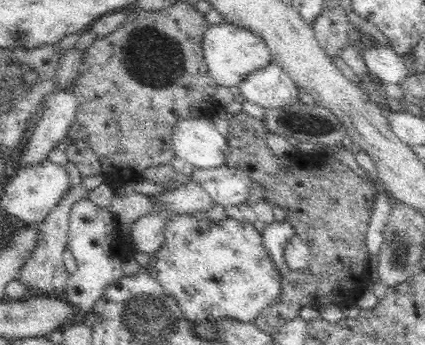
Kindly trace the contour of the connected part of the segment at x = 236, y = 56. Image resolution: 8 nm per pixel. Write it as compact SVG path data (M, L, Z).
M222 21L208 26L202 35L201 47L210 77L216 86L226 88L237 86L238 83L242 82L242 79L246 78L246 75L266 67L273 61L266 43L260 36L246 28L234 24L224 24Z

